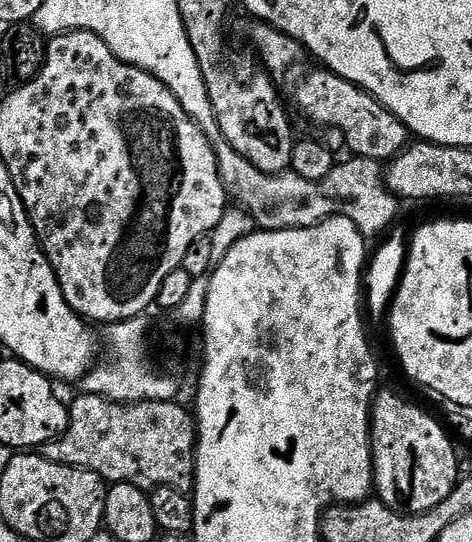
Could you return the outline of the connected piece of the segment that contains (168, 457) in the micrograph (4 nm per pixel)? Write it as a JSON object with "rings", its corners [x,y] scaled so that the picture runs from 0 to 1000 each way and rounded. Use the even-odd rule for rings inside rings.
{"rings":[[[174,723],[144,742],[146,779],[117,812],[85,823],[87,841],[127,858],[191,865],[222,891],[278,891],[316,906],[335,895],[392,899],[413,856],[413,788],[405,762],[362,740],[256,745]],[[392,895],[392,897],[383,897]]]}

